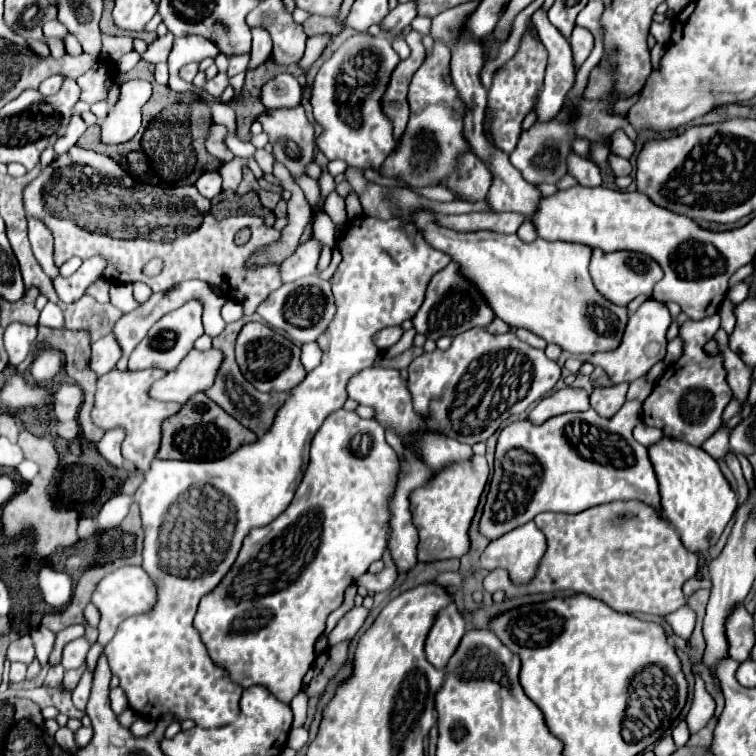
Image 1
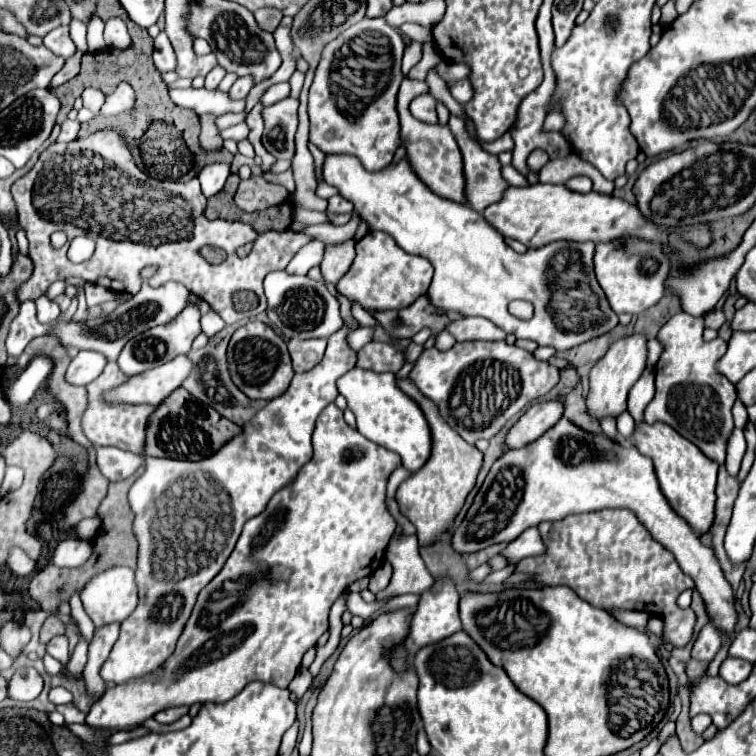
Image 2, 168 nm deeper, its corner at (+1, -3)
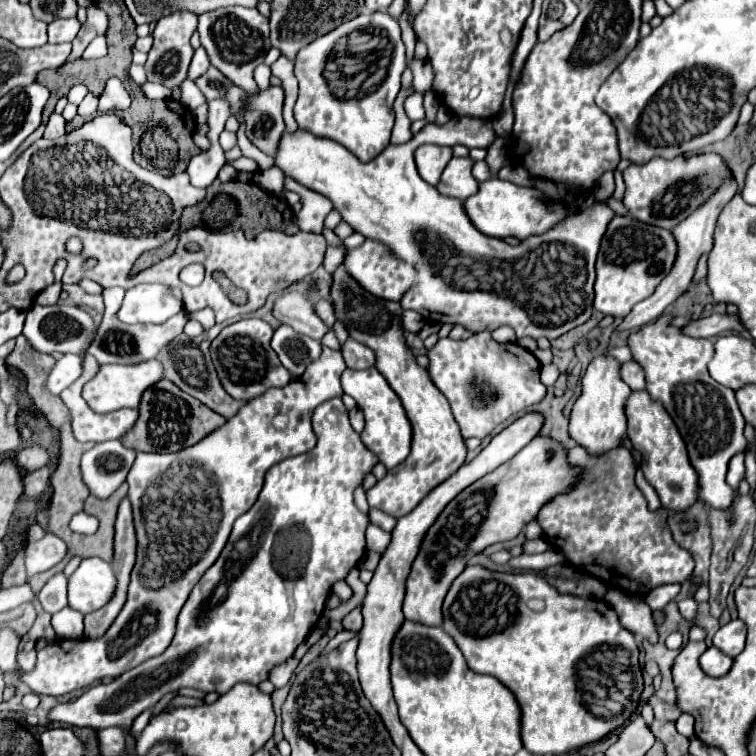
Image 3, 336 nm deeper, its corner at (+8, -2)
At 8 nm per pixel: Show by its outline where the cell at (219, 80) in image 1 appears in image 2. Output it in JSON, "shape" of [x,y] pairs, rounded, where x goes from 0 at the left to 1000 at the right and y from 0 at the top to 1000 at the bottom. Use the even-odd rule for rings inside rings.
{"shape":[[[282,89],[276,97],[274,97],[274,102],[271,102],[271,118],[287,118],[287,112],[290,112],[290,107],[298,102],[298,91],[295,89]]]}

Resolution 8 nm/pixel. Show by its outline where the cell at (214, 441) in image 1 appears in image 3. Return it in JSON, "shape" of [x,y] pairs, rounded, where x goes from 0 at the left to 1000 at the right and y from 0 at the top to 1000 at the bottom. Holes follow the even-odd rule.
{"shape":[[[214,500],[201,513],[196,513],[196,519],[190,519],[185,532],[185,553],[180,556],[169,577],[161,579],[161,587],[180,598],[238,598],[241,593],[262,587],[265,582],[270,582],[270,577],[296,561],[299,556],[291,548],[241,519],[225,503]]]}

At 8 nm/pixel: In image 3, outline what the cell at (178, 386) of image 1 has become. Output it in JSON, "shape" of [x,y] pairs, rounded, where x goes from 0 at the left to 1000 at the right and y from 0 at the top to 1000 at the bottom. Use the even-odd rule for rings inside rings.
{"shape":[[[196,476],[190,481],[177,481],[177,484],[156,484],[156,481],[143,481],[135,484],[132,492],[111,511],[108,524],[116,532],[116,537],[130,545],[130,548],[140,548],[148,542],[159,542],[159,540],[183,540],[188,521],[204,511],[206,505],[212,505],[217,497],[217,487],[209,476]]]}

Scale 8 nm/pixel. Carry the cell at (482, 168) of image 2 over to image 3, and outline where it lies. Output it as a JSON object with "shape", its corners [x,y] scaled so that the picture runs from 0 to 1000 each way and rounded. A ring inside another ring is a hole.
{"shape":[[[622,206],[616,209],[598,209],[593,214],[593,222],[587,225],[587,233],[582,243],[577,246],[582,257],[616,265],[632,254],[632,238],[624,233],[627,212]]]}

